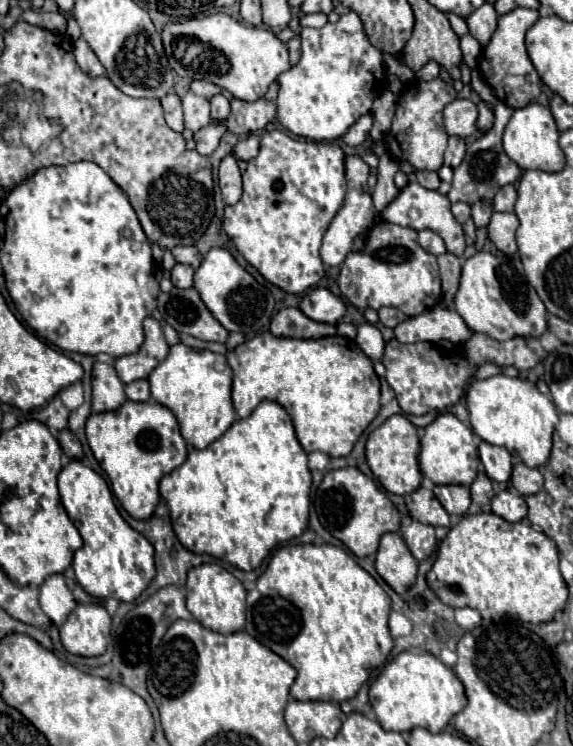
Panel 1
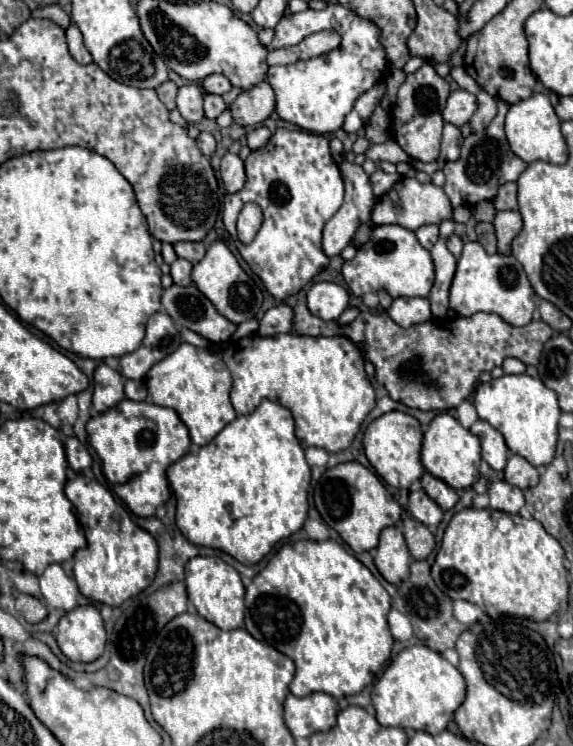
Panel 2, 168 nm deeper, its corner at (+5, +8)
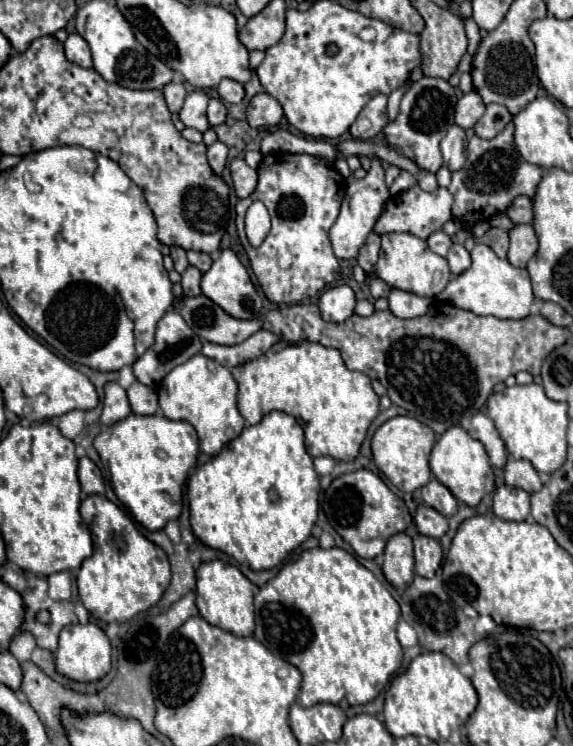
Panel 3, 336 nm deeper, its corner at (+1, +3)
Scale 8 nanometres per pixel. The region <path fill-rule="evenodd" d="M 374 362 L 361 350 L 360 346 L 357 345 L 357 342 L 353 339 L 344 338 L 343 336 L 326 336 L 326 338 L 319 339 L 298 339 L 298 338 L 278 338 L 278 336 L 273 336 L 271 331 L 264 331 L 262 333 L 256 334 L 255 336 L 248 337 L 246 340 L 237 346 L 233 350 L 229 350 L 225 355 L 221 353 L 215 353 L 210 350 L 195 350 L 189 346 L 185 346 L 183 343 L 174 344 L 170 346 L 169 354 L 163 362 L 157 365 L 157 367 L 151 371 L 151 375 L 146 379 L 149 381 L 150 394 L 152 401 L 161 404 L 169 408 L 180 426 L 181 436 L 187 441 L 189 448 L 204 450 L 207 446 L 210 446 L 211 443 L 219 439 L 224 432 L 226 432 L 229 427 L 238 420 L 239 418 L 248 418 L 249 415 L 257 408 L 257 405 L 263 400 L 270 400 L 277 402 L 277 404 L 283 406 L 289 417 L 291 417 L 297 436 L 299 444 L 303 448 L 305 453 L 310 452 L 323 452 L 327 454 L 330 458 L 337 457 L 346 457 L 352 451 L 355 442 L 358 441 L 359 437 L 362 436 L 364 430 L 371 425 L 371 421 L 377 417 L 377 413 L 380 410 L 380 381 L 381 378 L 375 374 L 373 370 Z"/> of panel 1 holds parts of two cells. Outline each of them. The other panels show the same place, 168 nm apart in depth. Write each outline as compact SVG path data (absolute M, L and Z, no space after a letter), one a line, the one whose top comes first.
M269 330L246 338L225 355L233 371L232 401L238 417L248 418L263 400L277 402L289 413L297 440L305 453L318 451L330 458L348 456L380 410L381 378L373 370L374 362L354 339L337 335L308 340L278 338Z
M179 343L170 346L167 358L146 380L152 401L173 412L189 448L204 450L239 419L232 401L232 379L233 371L226 355L207 349L195 350Z

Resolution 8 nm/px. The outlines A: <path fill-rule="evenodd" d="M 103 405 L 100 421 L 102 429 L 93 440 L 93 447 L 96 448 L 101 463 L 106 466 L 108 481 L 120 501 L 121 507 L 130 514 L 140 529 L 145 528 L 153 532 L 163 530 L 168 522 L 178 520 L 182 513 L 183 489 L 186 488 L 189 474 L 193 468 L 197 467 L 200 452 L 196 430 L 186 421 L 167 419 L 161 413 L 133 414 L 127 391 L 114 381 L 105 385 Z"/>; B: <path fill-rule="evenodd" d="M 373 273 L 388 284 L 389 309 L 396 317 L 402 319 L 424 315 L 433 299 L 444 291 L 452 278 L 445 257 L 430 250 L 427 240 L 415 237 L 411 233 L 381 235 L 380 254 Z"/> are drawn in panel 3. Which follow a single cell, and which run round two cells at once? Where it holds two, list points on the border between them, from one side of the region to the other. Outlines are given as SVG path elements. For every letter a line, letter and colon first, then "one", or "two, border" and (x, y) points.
A: two, border (132, 414), (130, 413), (125, 418), (111, 425), (102, 427)
B: two, border (390, 288), (402, 288), (420, 296), (426, 296), (431, 301)

